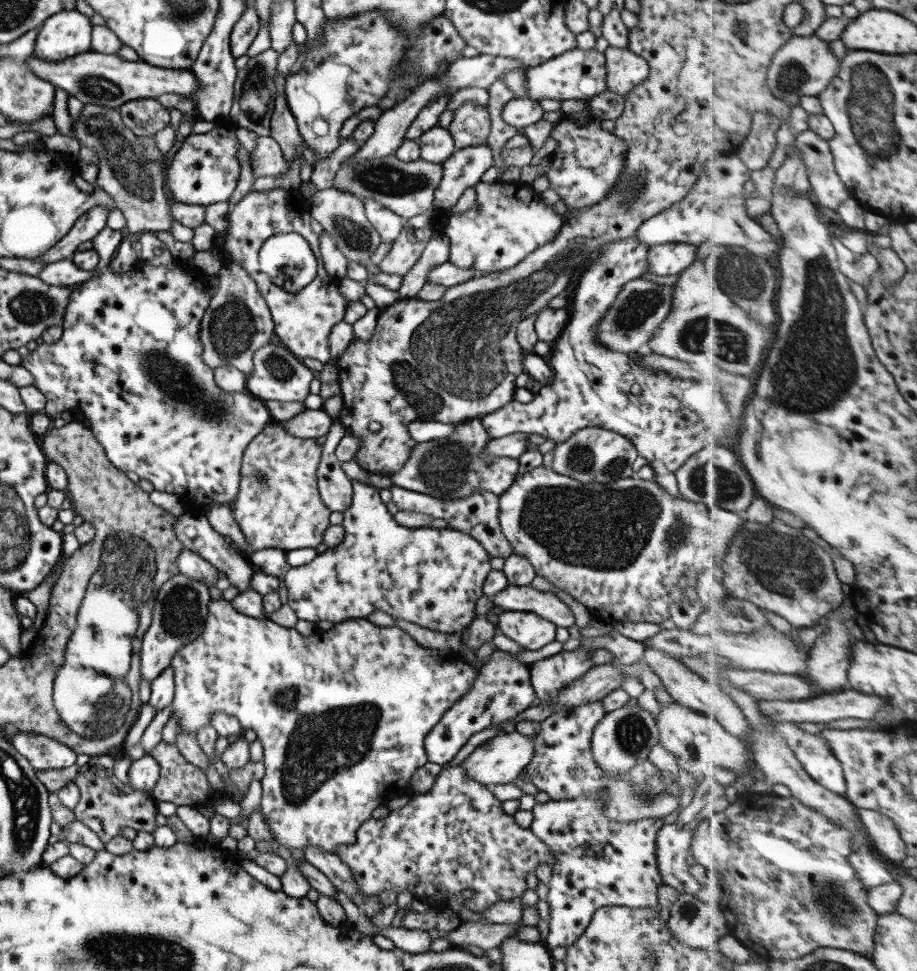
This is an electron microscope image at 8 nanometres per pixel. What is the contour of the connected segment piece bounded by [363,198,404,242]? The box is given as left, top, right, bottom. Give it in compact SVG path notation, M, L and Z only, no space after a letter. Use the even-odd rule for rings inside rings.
M363 198L366 217L381 236L382 242L393 242L404 228L404 219L373 198Z

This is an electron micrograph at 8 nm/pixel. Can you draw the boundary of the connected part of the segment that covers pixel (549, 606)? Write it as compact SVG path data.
M507 586L490 601L504 611L528 611L550 620L556 627L570 628L575 625L572 610L554 593L539 592L529 586Z

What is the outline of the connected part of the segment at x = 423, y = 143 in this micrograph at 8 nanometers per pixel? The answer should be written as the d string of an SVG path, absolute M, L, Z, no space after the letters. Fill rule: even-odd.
M436 126L430 128L417 141L420 146L420 159L426 162L440 164L450 159L456 151L455 143L449 130Z

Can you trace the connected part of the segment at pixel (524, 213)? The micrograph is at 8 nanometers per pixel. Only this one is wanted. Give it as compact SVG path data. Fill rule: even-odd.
M481 180L475 184L475 191L477 208L466 210L462 214L452 214L445 229L450 241L449 261L458 268L480 270L486 274L511 269L539 246L552 240L565 224L566 216L556 214L553 206L548 206L542 195L522 180L512 183L505 183L503 180L486 183L486 180Z

